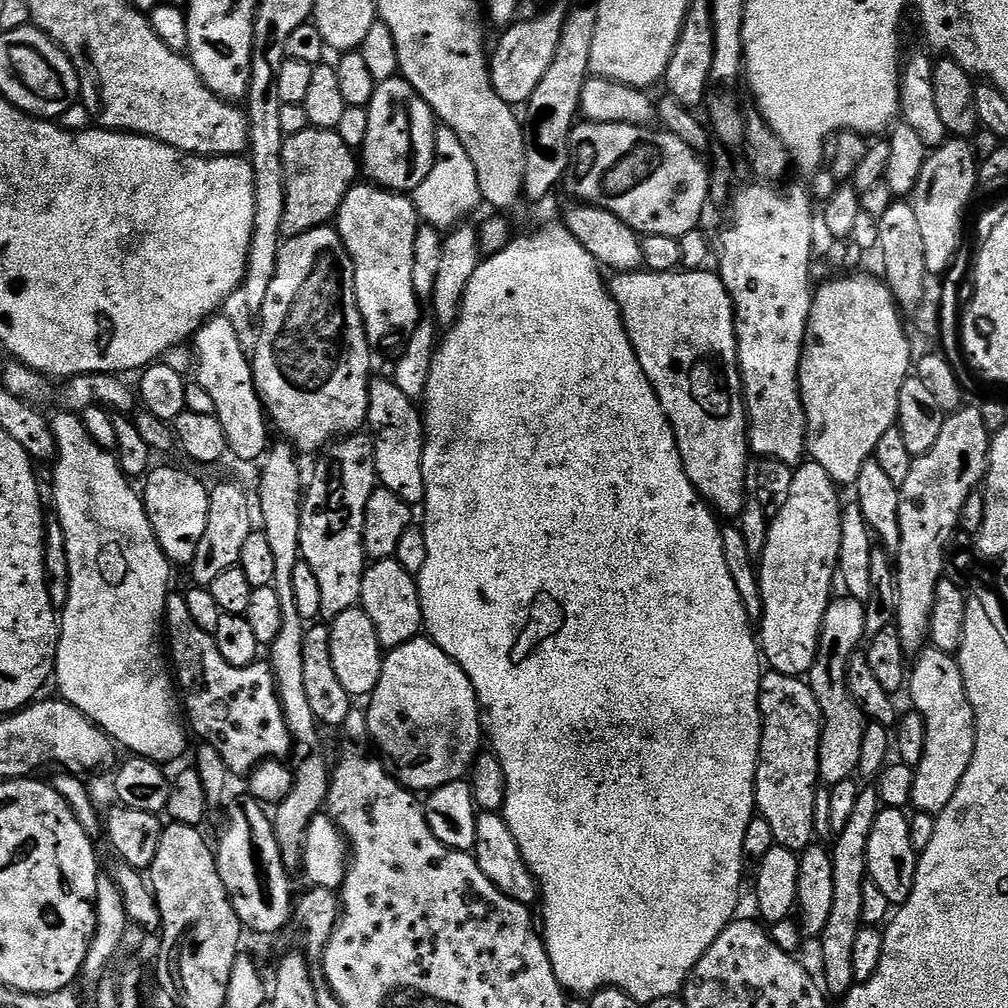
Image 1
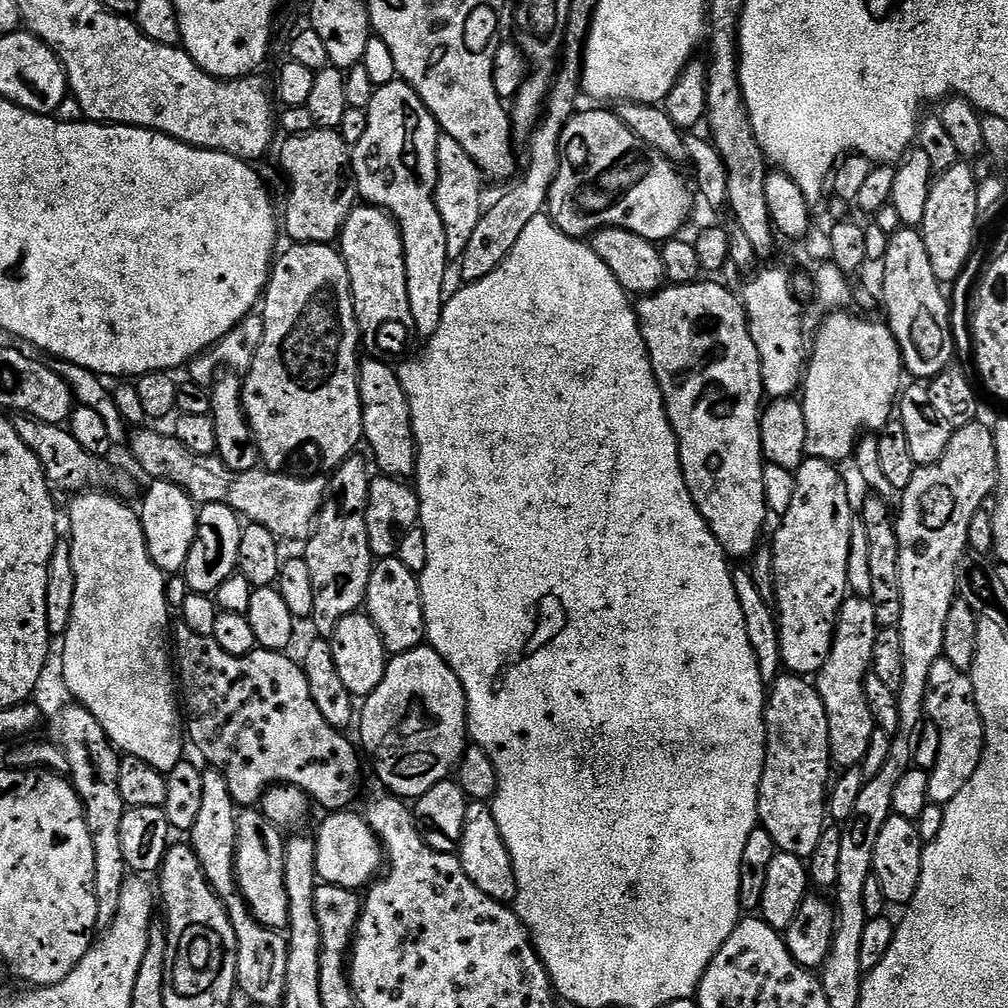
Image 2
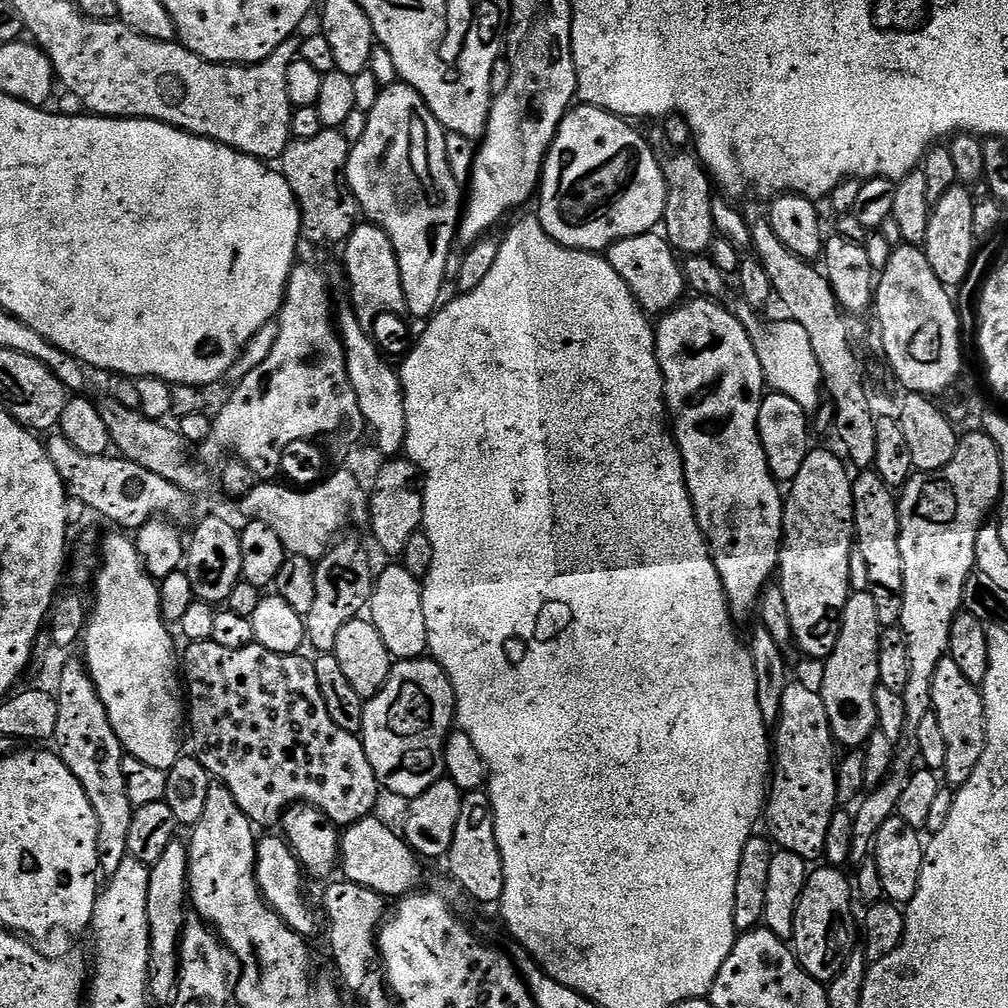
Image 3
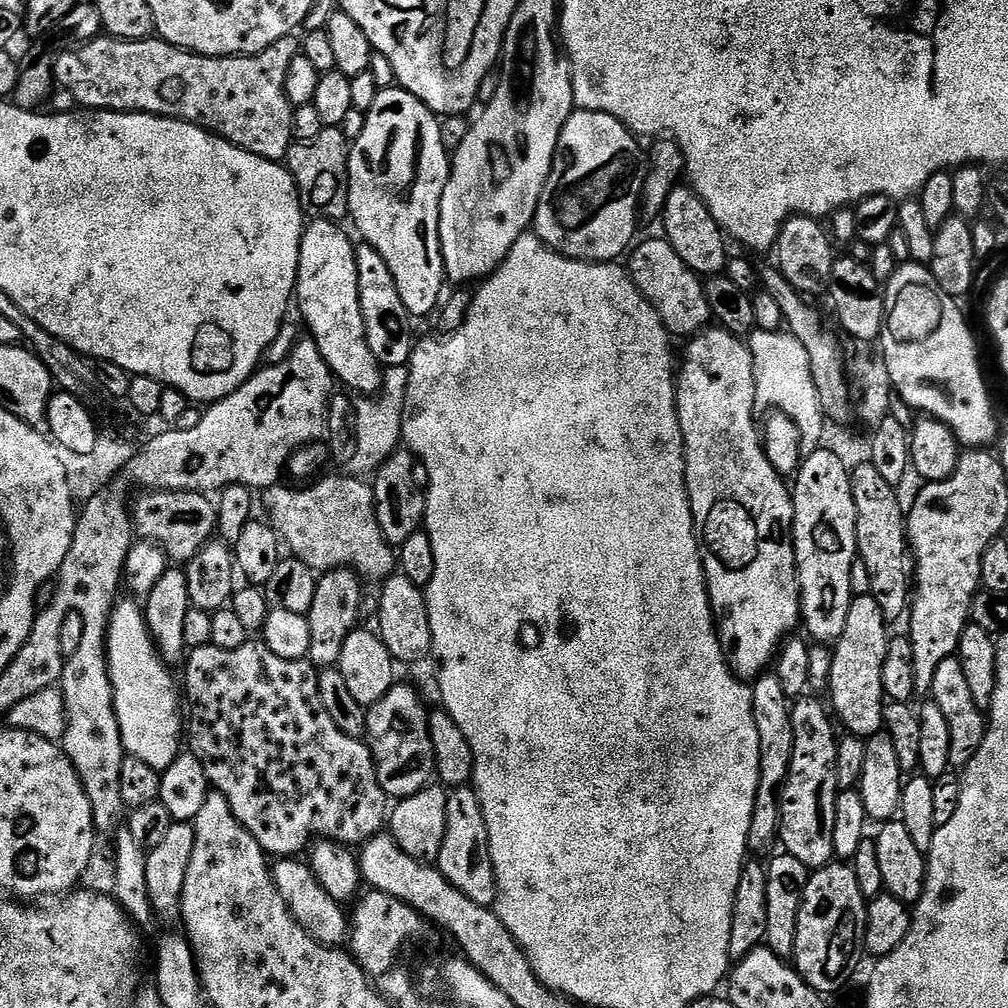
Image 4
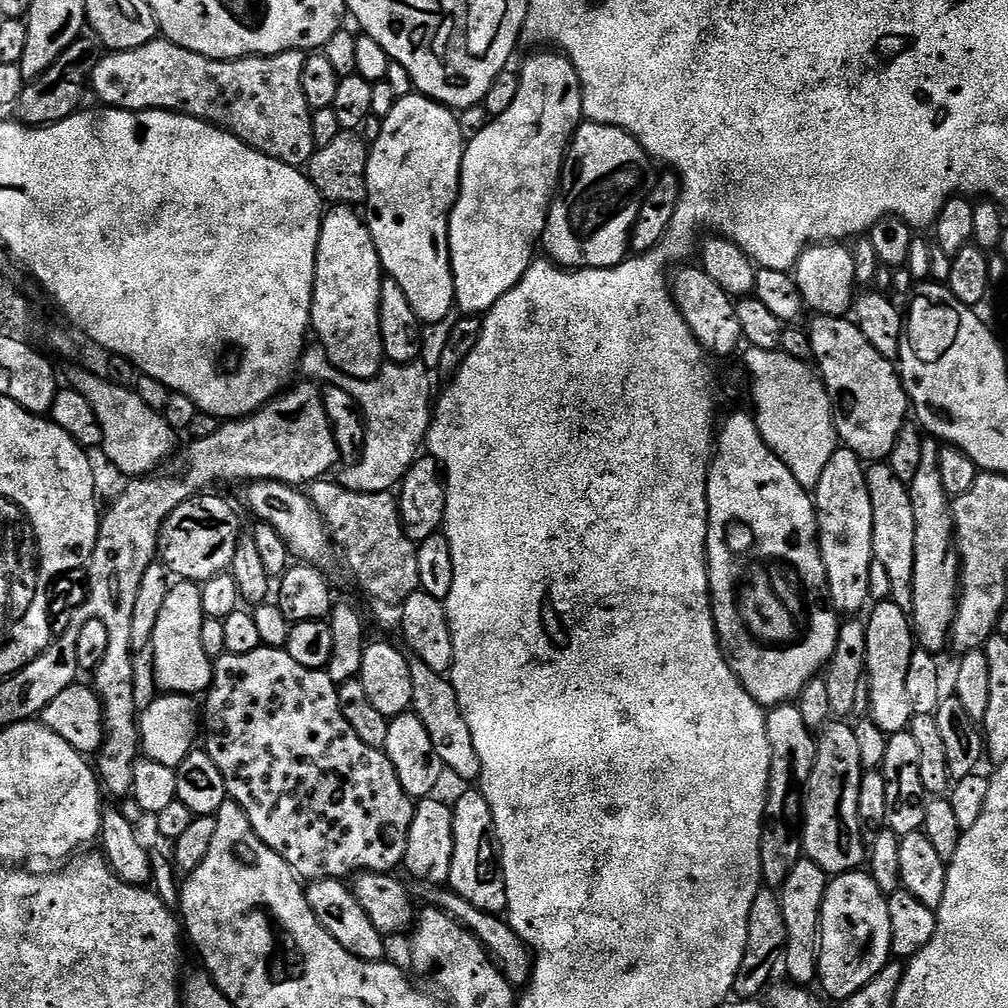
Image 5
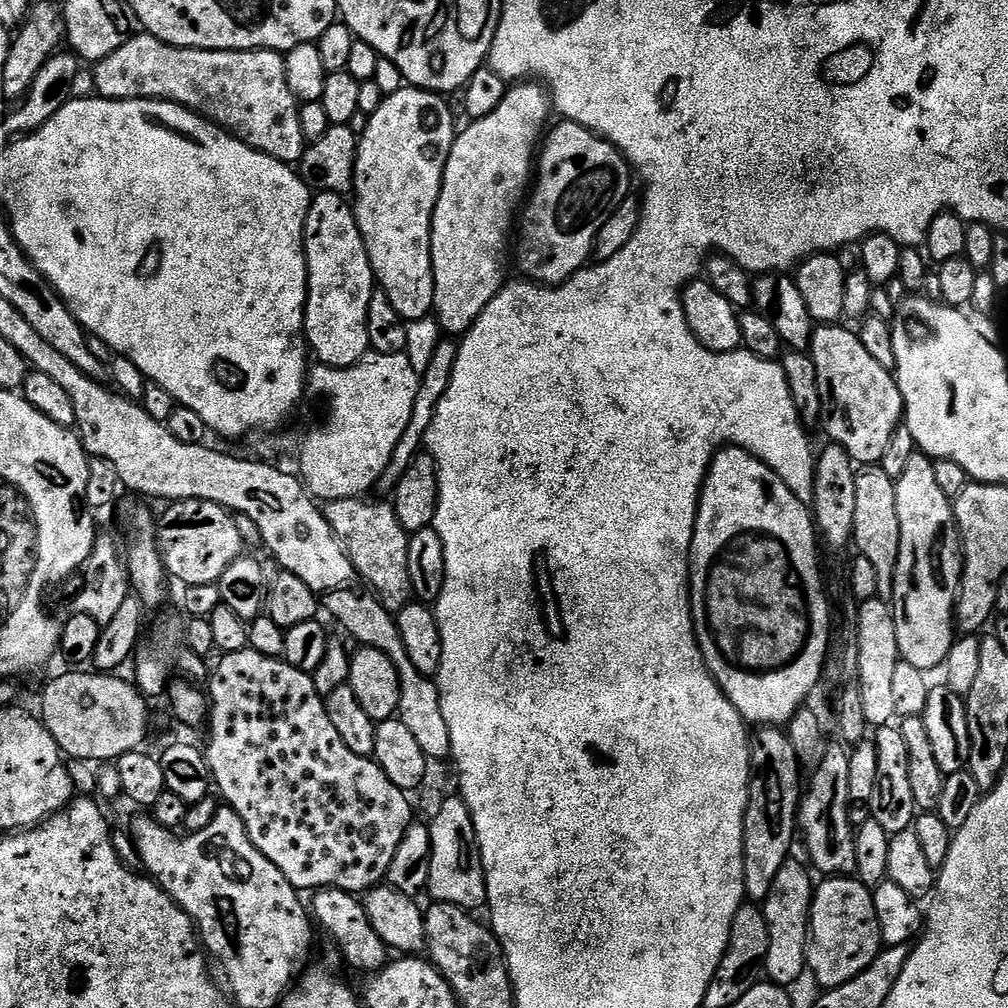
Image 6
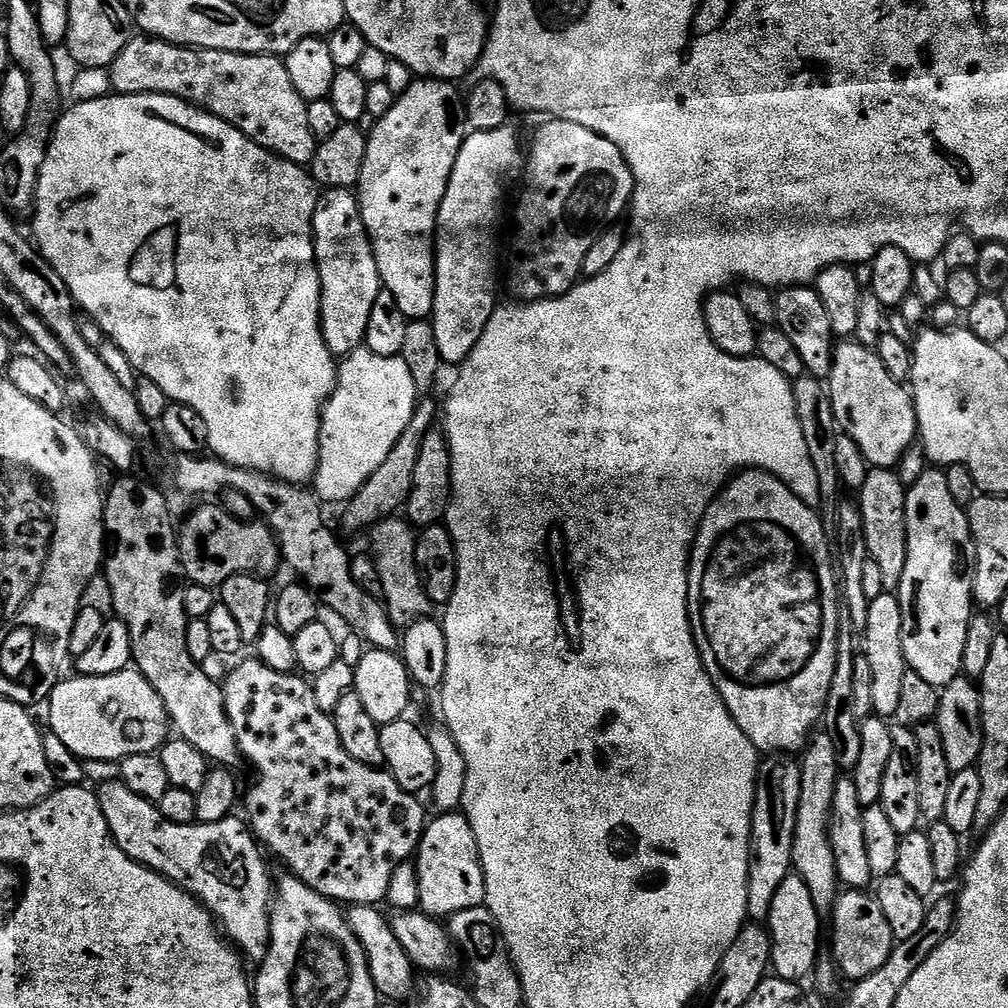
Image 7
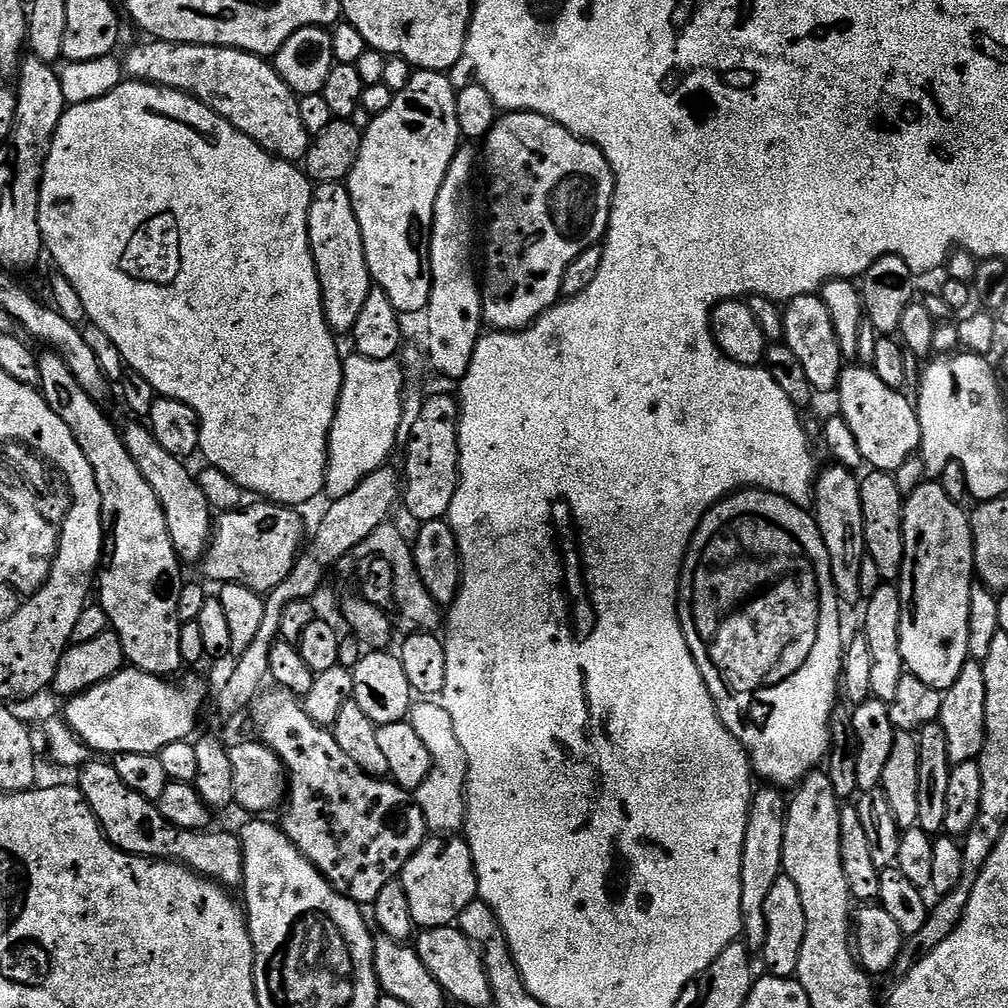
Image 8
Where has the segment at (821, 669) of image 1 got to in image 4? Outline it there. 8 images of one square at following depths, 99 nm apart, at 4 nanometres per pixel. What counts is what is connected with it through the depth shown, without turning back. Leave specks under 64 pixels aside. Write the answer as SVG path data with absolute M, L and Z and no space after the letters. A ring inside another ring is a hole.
M870 594L857 595L846 614L846 630L842 630L834 644L836 653L832 656L832 673L828 676L828 688L832 691L830 708L835 719L840 724L844 723L851 735L861 738L874 736L885 727L886 697L882 686L882 662L886 658L890 639L887 627L889 625L876 599Z

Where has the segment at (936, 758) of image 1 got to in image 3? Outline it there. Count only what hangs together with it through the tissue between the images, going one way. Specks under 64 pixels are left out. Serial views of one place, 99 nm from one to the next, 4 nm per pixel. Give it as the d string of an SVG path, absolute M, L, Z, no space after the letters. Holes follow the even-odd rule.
M945 656L937 665L932 678L931 700L931 709L946 742L943 779L948 779L949 785L961 786L973 774L984 748L984 701L981 689L973 681L966 679L961 672L960 664L954 662L951 656Z

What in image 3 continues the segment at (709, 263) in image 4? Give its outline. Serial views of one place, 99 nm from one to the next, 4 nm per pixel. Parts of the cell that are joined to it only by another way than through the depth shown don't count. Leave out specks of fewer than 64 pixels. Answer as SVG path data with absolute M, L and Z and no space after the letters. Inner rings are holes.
M676 150L673 156L664 156L660 169L666 178L666 210L662 221L662 232L677 253L685 257L698 256L711 249L716 236L714 222L711 220L711 204L714 197L709 173L695 155L688 150Z

